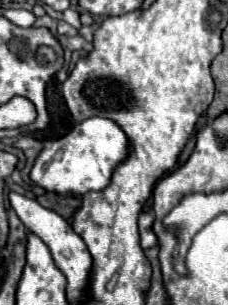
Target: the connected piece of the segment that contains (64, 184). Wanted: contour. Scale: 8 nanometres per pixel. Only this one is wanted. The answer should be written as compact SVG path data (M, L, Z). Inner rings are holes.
M91 117L75 125L65 137L44 141L33 169L31 181L59 195L85 195L89 191L103 191L111 181L111 175L119 163L123 163L131 153L131 143L123 129L111 119Z

